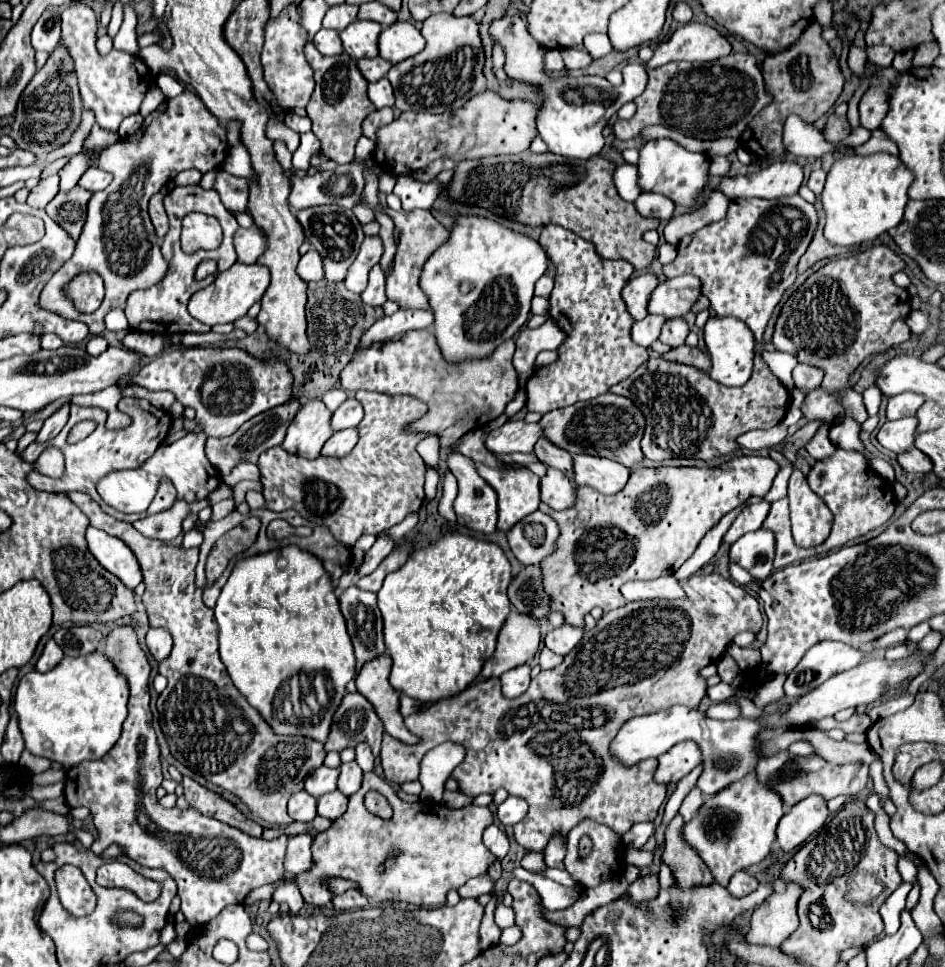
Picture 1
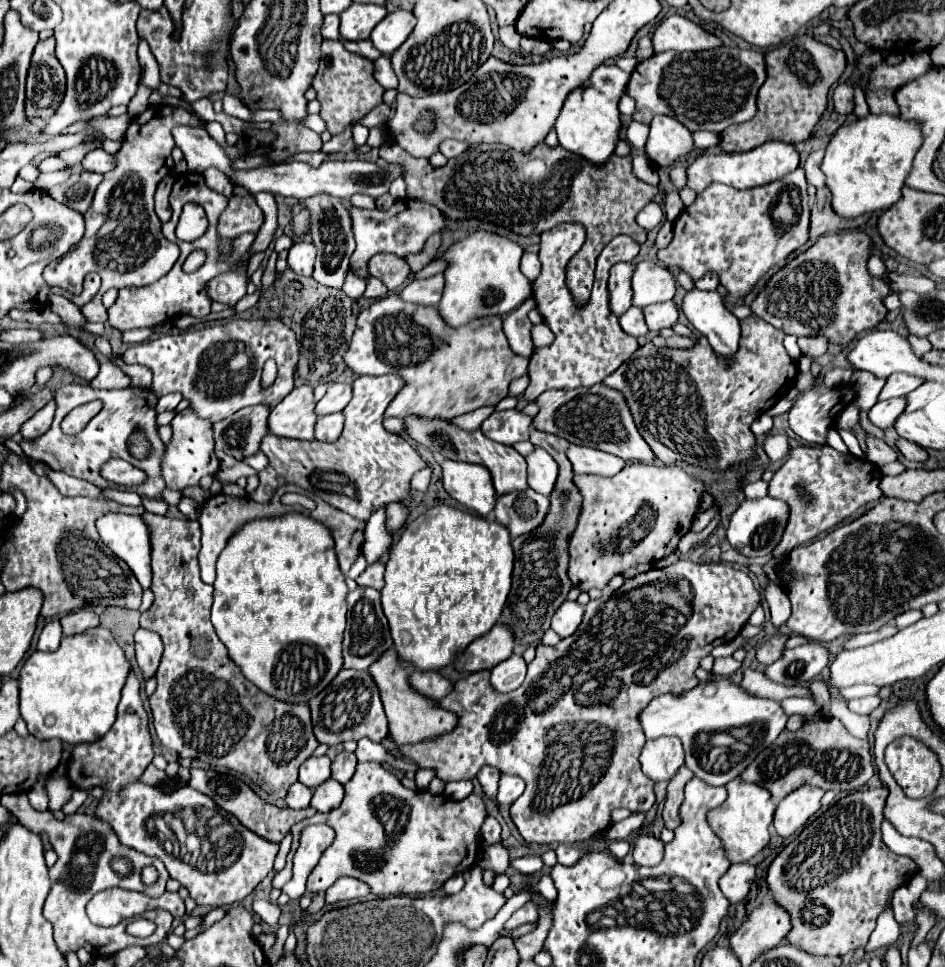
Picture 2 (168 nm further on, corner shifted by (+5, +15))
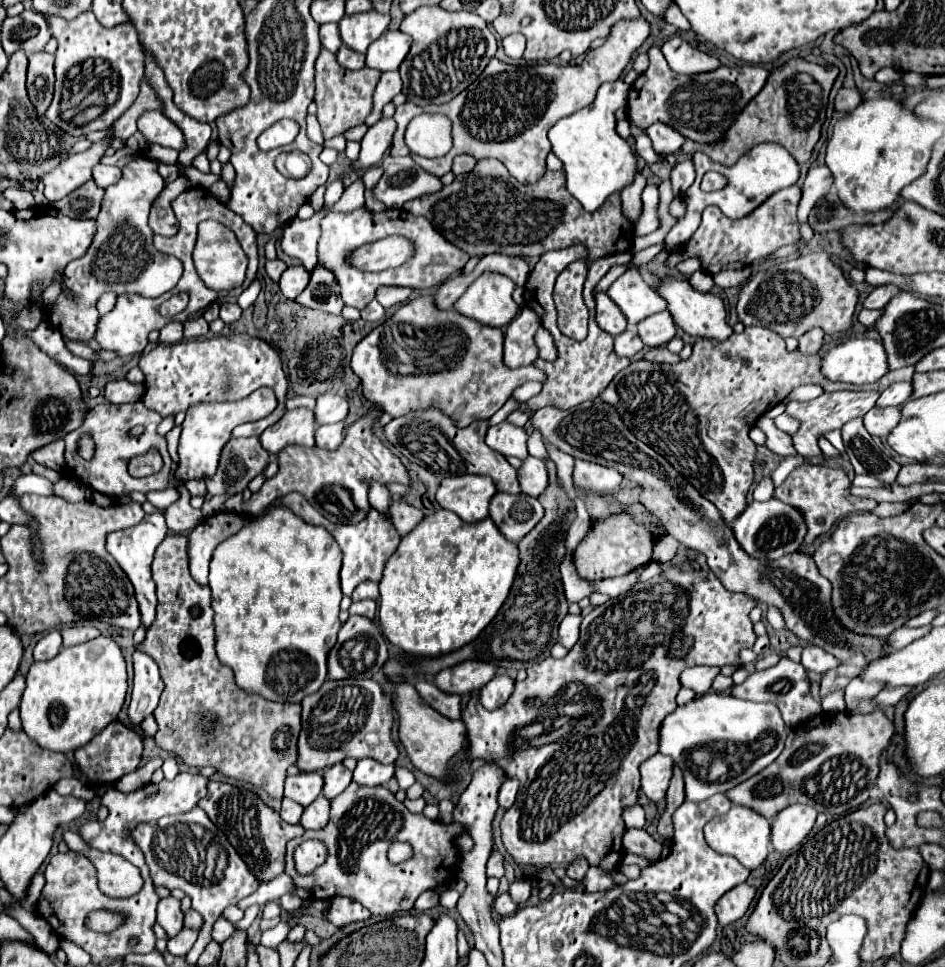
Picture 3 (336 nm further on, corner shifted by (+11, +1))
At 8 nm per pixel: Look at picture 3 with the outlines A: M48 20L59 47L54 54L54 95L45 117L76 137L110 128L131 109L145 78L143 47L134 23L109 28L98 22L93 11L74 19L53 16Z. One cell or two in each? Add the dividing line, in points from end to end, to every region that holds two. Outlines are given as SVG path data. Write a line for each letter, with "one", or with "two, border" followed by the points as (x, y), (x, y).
A: one

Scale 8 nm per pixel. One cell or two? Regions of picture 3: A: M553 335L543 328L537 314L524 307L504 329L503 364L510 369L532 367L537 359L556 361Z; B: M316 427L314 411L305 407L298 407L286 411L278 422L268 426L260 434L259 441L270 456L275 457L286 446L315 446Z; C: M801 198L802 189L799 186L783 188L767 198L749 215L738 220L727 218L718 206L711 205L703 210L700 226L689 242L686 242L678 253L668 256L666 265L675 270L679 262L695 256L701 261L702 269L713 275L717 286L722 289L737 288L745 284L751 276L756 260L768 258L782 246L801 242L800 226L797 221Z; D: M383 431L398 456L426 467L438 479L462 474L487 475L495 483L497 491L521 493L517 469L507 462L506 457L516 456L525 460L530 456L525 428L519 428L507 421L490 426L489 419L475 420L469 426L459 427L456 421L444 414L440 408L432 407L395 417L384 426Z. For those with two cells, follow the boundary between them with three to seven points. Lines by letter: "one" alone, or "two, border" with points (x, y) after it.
A: two, border (541, 324), (536, 329), (533, 338), (538, 349), (539, 358)
B: one
C: two, border (752, 267), (724, 269), (713, 275)
D: two, border (490, 426), (485, 434), (485, 442), (492, 449), (506, 456)

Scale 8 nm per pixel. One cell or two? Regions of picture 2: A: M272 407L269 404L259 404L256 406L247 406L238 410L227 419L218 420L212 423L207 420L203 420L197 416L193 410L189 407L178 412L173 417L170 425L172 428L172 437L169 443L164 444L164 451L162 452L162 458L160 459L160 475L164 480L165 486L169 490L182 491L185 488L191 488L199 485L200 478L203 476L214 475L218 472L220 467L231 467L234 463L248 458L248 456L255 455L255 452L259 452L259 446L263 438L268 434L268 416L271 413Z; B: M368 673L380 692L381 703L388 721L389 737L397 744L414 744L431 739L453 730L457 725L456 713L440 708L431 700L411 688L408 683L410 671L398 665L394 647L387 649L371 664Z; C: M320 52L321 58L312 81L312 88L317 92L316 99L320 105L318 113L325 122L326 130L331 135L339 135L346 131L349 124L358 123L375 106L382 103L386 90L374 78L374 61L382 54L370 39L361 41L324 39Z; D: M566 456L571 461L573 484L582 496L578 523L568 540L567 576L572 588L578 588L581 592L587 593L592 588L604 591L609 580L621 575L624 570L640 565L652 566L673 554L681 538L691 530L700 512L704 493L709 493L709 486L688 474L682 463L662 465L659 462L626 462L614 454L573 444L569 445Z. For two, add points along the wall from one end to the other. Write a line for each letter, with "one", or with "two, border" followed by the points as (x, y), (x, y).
A: two, border (212, 423), (213, 450), (220, 466)
B: one
C: two, border (344, 41), (343, 45), (348, 51), (358, 53), (373, 61)
D: two, border (627, 462), (615, 475), (611, 476), (595, 473), (574, 474)

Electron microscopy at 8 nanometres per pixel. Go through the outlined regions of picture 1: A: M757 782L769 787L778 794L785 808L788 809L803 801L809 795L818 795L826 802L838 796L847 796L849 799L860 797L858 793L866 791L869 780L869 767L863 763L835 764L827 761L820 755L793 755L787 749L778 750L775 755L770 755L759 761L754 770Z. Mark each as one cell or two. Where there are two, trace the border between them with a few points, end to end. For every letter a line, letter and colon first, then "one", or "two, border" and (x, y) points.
A: one

